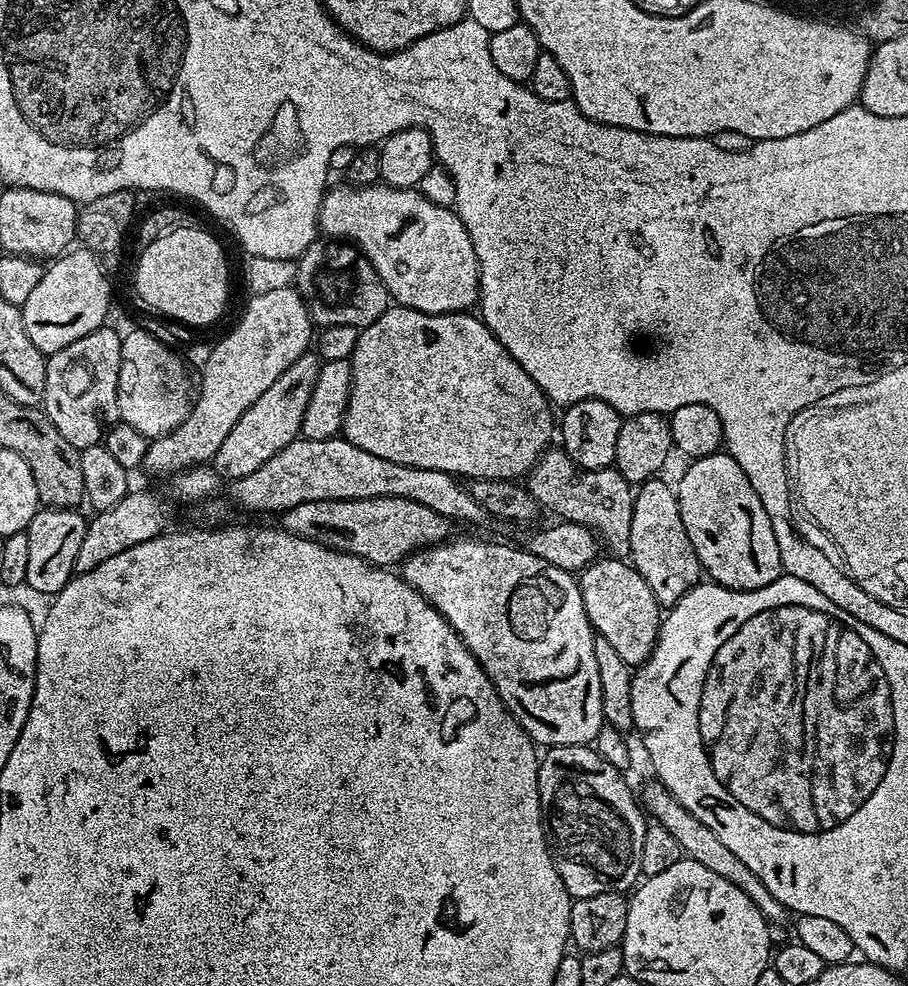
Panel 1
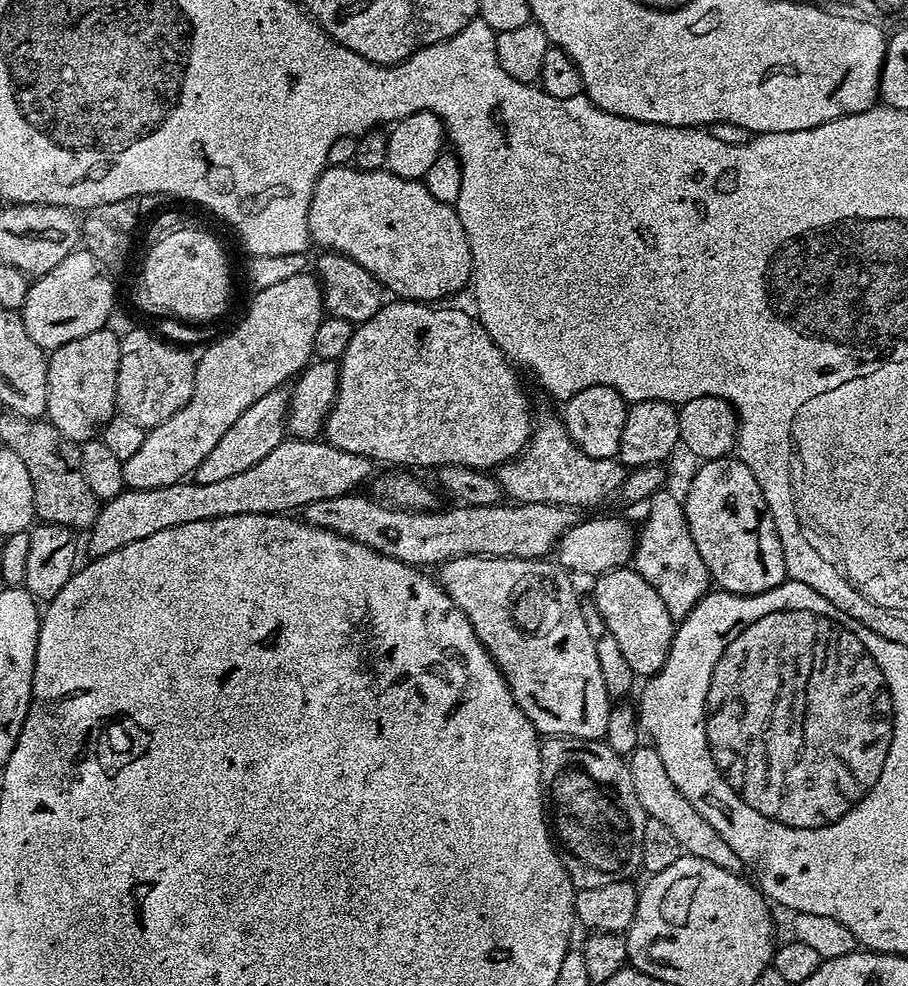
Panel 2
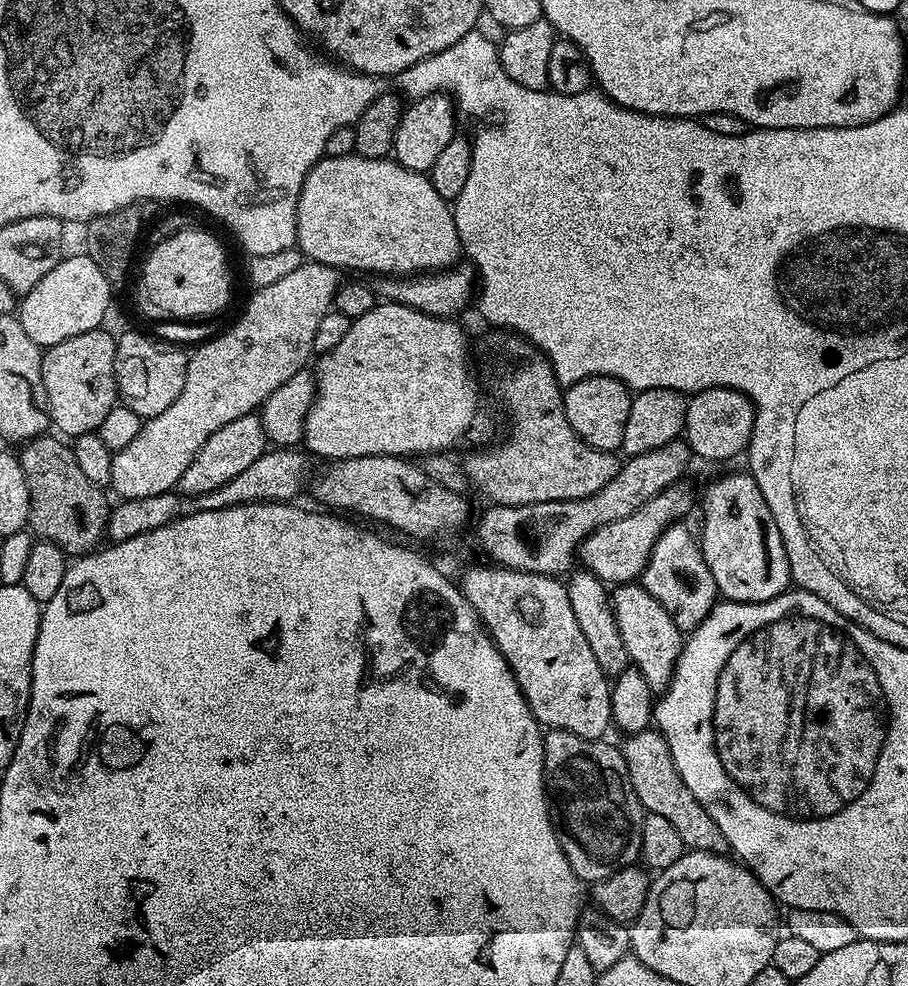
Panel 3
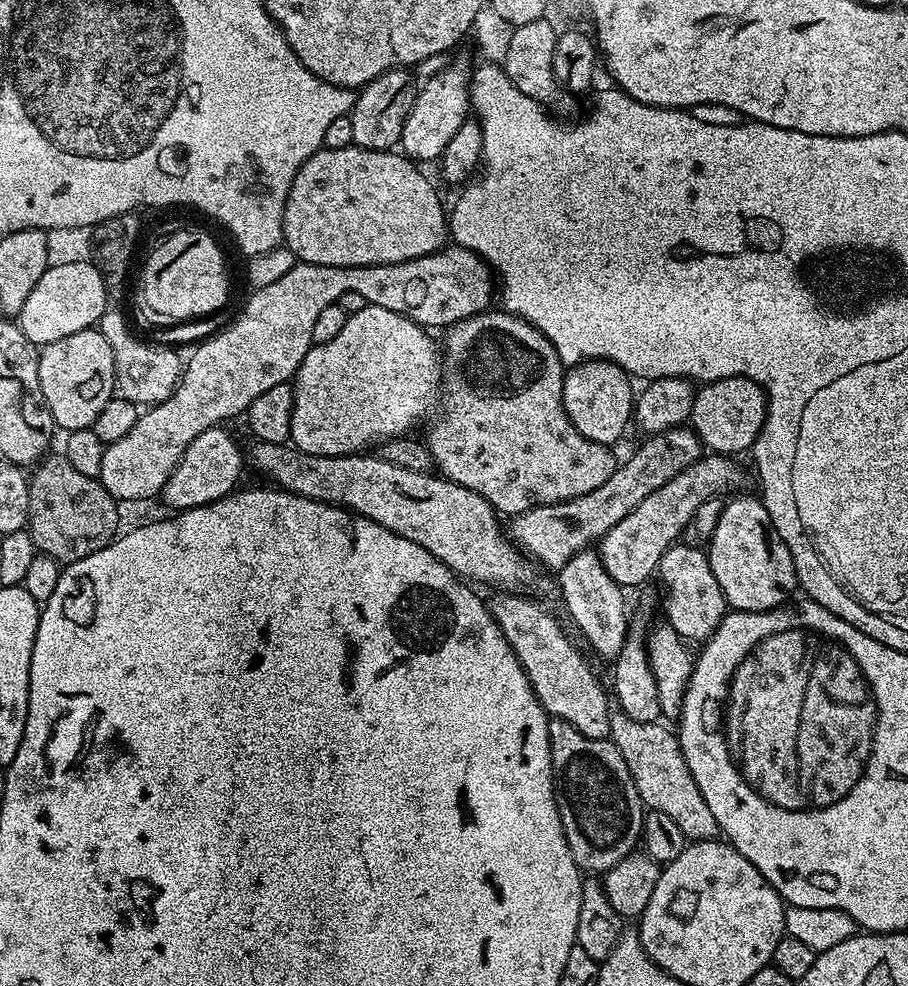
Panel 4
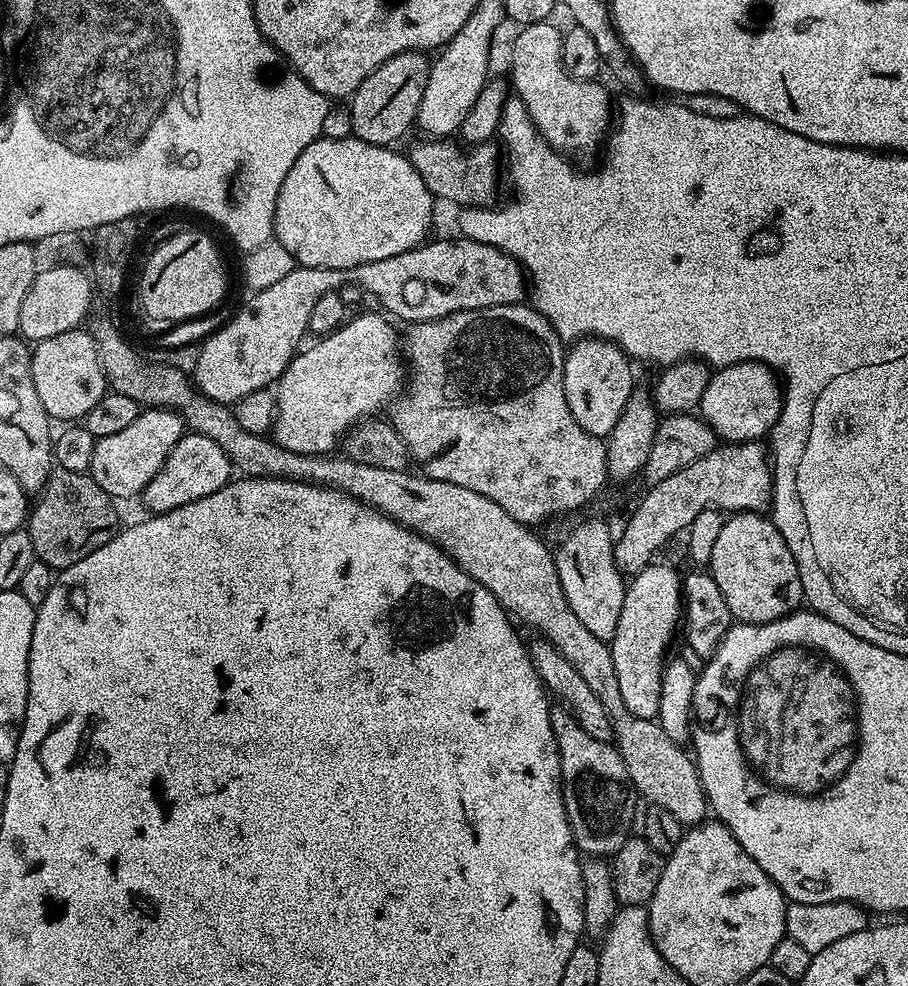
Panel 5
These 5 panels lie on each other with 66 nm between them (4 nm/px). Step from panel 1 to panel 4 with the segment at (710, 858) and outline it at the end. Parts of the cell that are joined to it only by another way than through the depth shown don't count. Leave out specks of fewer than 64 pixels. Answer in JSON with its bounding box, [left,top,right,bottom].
[608,698,720,841]

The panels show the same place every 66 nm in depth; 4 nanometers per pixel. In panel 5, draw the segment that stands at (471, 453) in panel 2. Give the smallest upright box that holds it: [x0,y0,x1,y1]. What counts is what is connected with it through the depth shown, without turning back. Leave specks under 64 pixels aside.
[271,312,406,454]

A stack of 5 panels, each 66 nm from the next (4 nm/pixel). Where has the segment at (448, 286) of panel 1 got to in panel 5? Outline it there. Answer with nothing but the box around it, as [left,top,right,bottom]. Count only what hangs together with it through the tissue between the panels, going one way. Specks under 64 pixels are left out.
[274,135,434,268]

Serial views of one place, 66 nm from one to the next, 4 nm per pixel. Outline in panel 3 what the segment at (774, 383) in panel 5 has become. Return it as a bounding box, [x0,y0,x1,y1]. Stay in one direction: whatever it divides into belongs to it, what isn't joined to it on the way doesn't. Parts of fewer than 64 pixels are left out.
[683,388,756,460]

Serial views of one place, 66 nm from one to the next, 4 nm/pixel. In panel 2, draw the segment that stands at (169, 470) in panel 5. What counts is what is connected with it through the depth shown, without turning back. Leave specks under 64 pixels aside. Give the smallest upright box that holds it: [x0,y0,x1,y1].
[194,387,289,483]

